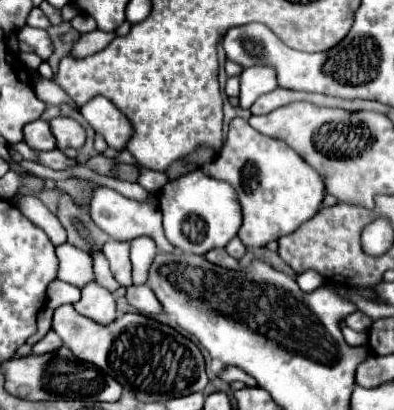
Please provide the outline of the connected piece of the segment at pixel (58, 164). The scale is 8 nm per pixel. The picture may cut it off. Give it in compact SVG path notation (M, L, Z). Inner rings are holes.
M52 149L52 151L46 151L46 153L38 153L38 157L40 157L40 163L42 163L42 165L46 165L46 167L50 167L50 169L54 169L54 171L66 171L66 169L78 165L76 159L66 157L66 155L64 155L62 151L58 151L58 149Z

